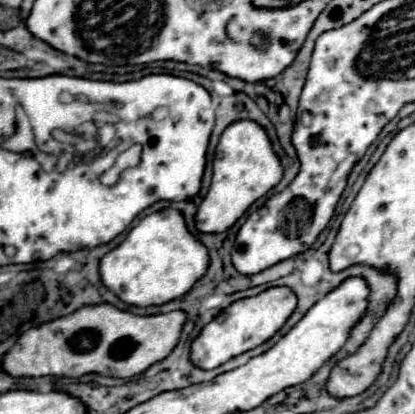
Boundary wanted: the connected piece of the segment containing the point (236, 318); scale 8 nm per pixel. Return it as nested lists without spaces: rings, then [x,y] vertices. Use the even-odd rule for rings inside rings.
[[[270,287],[256,297],[234,301],[230,307],[220,311],[208,325],[204,325],[200,335],[192,341],[190,361],[200,369],[214,369],[230,361],[232,357],[262,345],[286,323],[286,319],[294,311],[296,301],[298,299],[294,297],[294,293],[290,293],[288,287]]]

